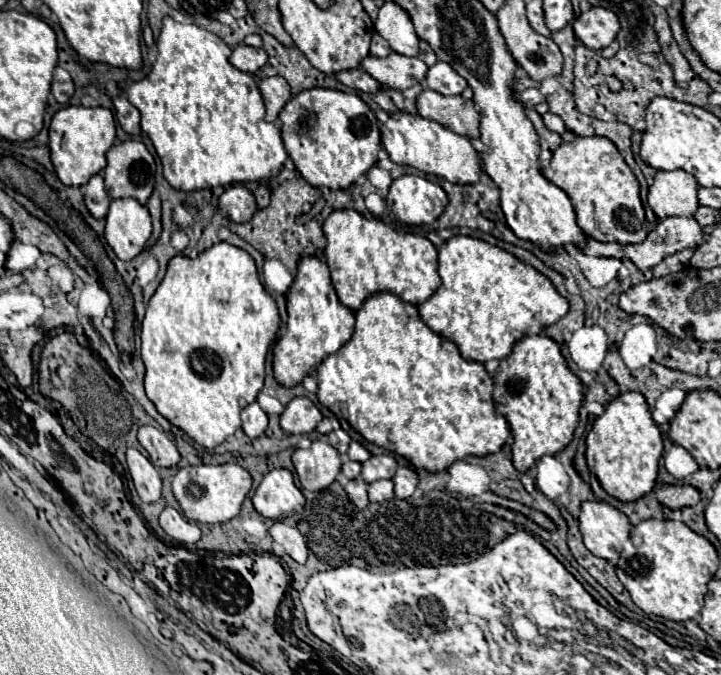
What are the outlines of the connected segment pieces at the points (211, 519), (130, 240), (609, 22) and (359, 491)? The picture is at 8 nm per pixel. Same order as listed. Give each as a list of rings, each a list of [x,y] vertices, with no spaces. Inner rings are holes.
[[[235,463],[183,467],[173,477],[173,495],[179,501],[187,519],[197,523],[225,523],[239,515],[243,499],[251,491],[253,479],[247,469]]]
[[[113,199],[111,207],[109,207],[109,215],[105,219],[107,219],[105,239],[107,239],[109,247],[115,251],[115,255],[119,259],[133,261],[145,249],[145,243],[153,231],[151,213],[149,213],[147,205],[137,203],[137,199]]]
[[[591,7],[575,19],[573,31],[587,49],[599,51],[615,39],[619,31],[619,19],[613,11],[607,11],[603,7]]]
[[[357,477],[357,479],[351,479],[347,485],[345,485],[345,491],[349,495],[349,499],[359,507],[359,509],[365,509],[369,505],[369,499],[367,499],[367,483]]]

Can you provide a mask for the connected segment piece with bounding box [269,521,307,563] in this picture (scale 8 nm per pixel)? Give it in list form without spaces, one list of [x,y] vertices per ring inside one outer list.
[[[275,521],[273,527],[269,529],[269,533],[271,533],[271,537],[279,545],[283,545],[287,555],[291,555],[297,563],[305,563],[307,561],[305,539],[303,539],[303,535],[295,527],[291,527],[291,525],[283,523],[283,521]]]

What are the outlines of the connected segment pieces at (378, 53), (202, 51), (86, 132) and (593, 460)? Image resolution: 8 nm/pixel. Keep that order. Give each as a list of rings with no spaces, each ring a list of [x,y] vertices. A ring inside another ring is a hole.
[[[375,33],[375,35],[373,35],[373,41],[371,41],[369,53],[375,55],[375,57],[387,57],[387,55],[393,53],[393,49],[389,47],[389,43],[385,43],[385,39],[383,39],[379,33]]]
[[[163,17],[161,35],[157,39],[157,61],[151,73],[127,87],[127,99],[141,113],[141,129],[151,137],[163,165],[163,175],[171,187],[181,191],[211,189],[227,183],[247,183],[275,177],[285,159],[281,131],[267,123],[265,105],[257,91],[257,81],[249,73],[241,73],[229,63],[231,47],[215,33],[193,23],[177,23]]]
[[[67,105],[53,115],[49,127],[51,161],[63,185],[83,187],[91,175],[105,169],[105,153],[115,141],[115,117],[105,107]]]
[[[637,391],[621,393],[605,405],[605,413],[595,419],[587,435],[587,465],[597,475],[601,487],[619,501],[635,501],[655,487],[661,453],[661,431],[651,419],[645,397]]]

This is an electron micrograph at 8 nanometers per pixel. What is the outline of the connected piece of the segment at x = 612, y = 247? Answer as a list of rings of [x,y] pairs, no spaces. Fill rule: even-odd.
[[[667,217],[657,223],[655,229],[649,231],[647,239],[637,245],[621,245],[621,243],[599,243],[591,237],[587,237],[587,247],[583,249],[585,255],[597,255],[597,257],[615,257],[615,259],[631,259],[639,269],[653,269],[657,263],[661,263],[665,257],[683,251],[683,249],[695,249],[705,241],[705,233],[701,225],[693,217]]]

